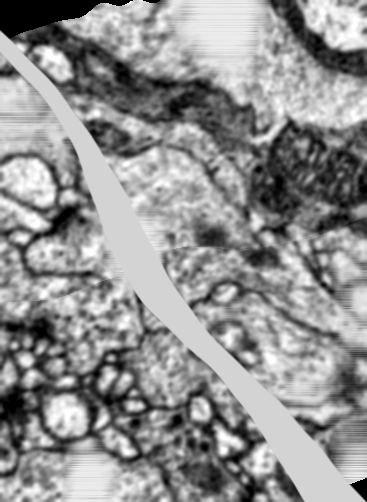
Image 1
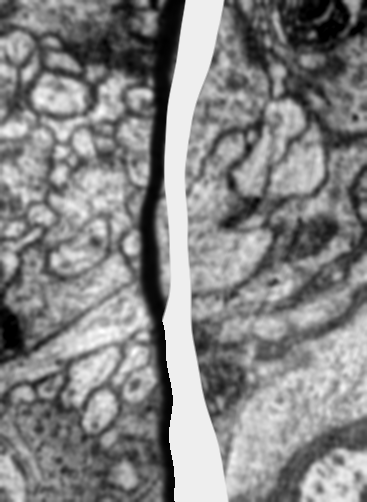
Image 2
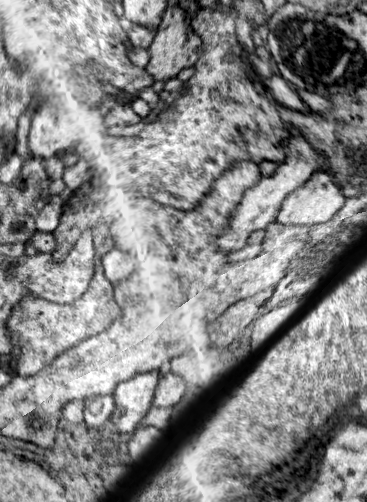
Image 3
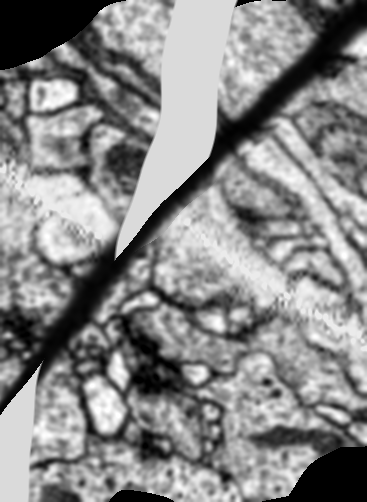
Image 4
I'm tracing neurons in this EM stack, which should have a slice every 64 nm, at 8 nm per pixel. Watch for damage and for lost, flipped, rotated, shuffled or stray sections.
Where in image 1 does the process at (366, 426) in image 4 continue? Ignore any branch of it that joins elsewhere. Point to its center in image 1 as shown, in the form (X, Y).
(365, 397)

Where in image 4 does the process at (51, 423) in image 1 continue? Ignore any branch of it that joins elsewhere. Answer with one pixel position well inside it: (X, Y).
(106, 402)

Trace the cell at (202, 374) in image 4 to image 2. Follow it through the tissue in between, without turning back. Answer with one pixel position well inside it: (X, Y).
(41, 214)

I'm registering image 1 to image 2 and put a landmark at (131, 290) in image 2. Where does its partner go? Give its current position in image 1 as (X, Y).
(272, 294)

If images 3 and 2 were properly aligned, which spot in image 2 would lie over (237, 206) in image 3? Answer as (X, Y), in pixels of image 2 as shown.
(220, 181)

